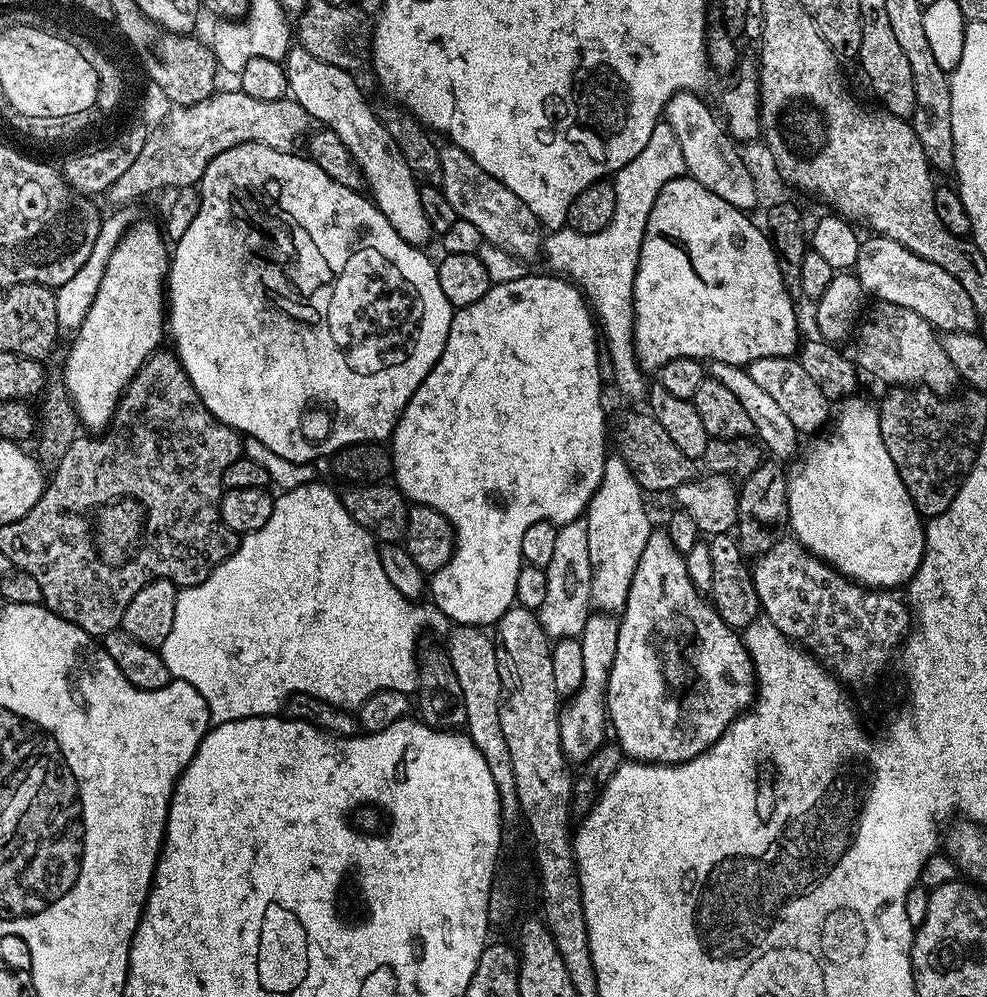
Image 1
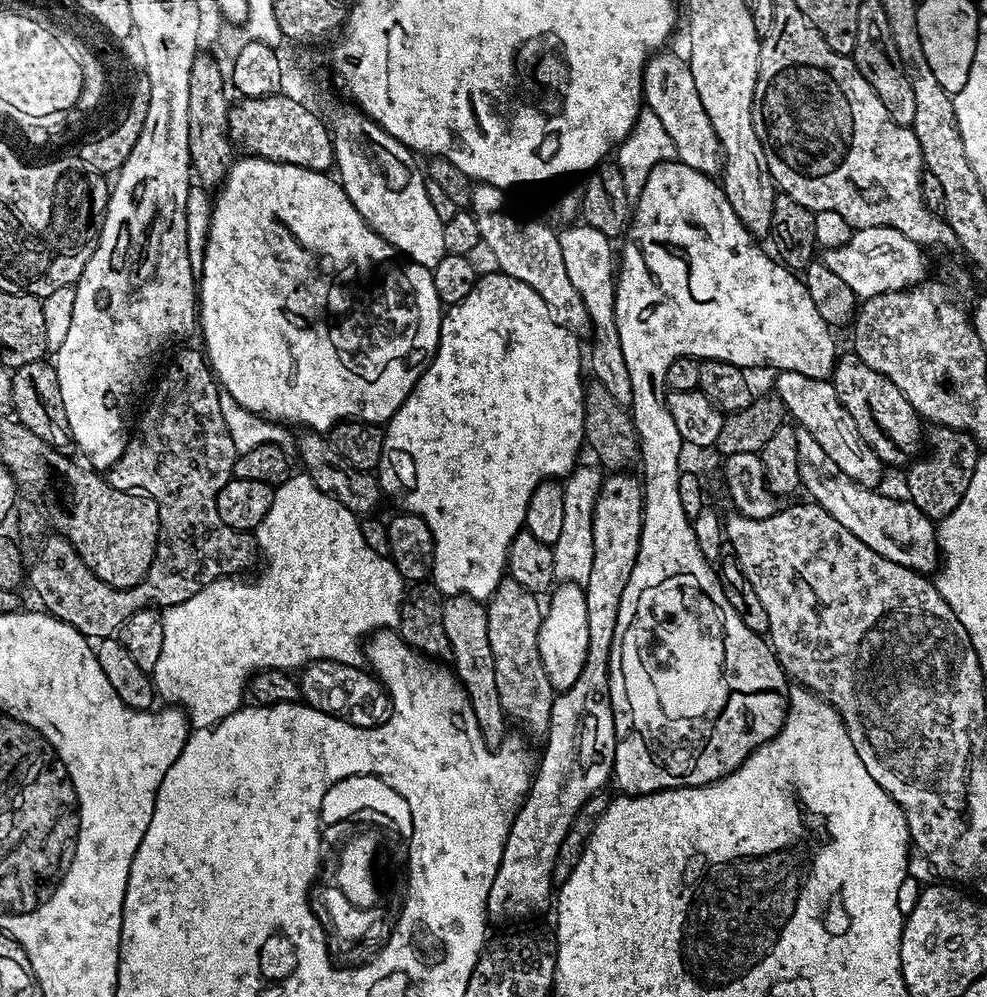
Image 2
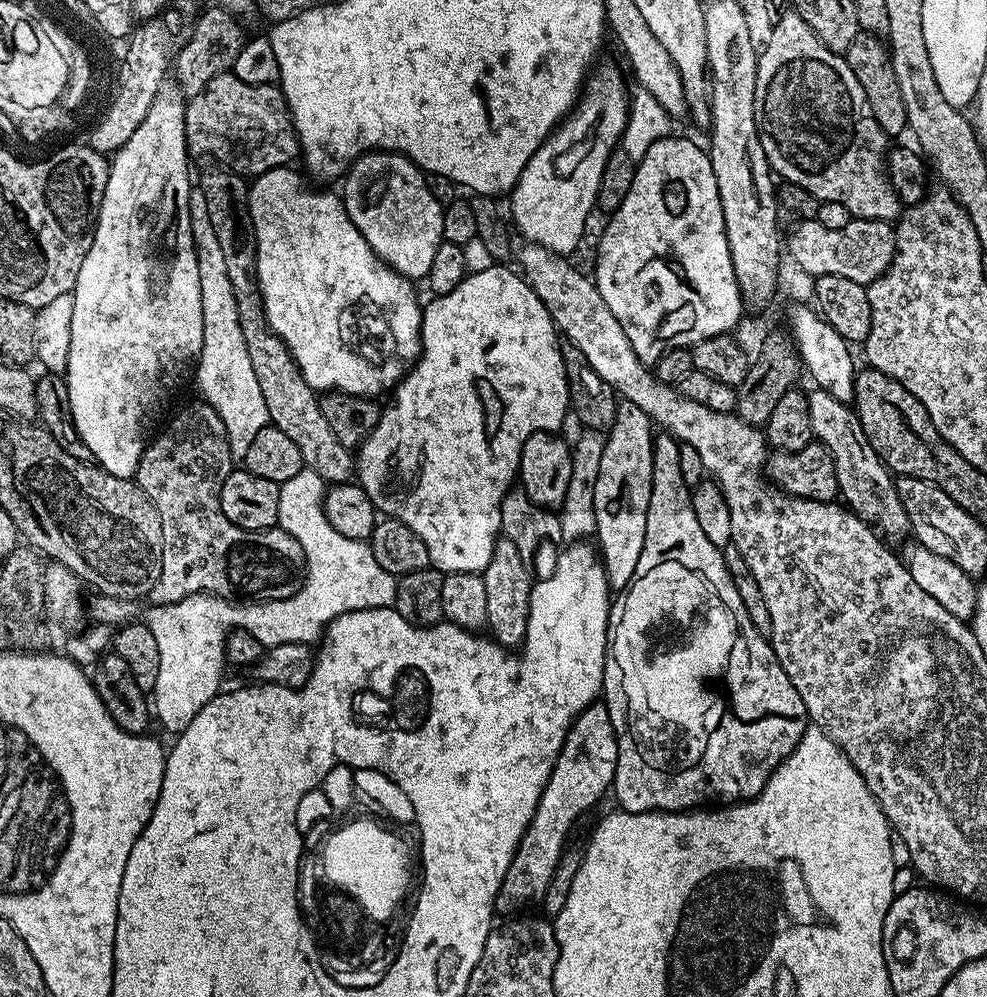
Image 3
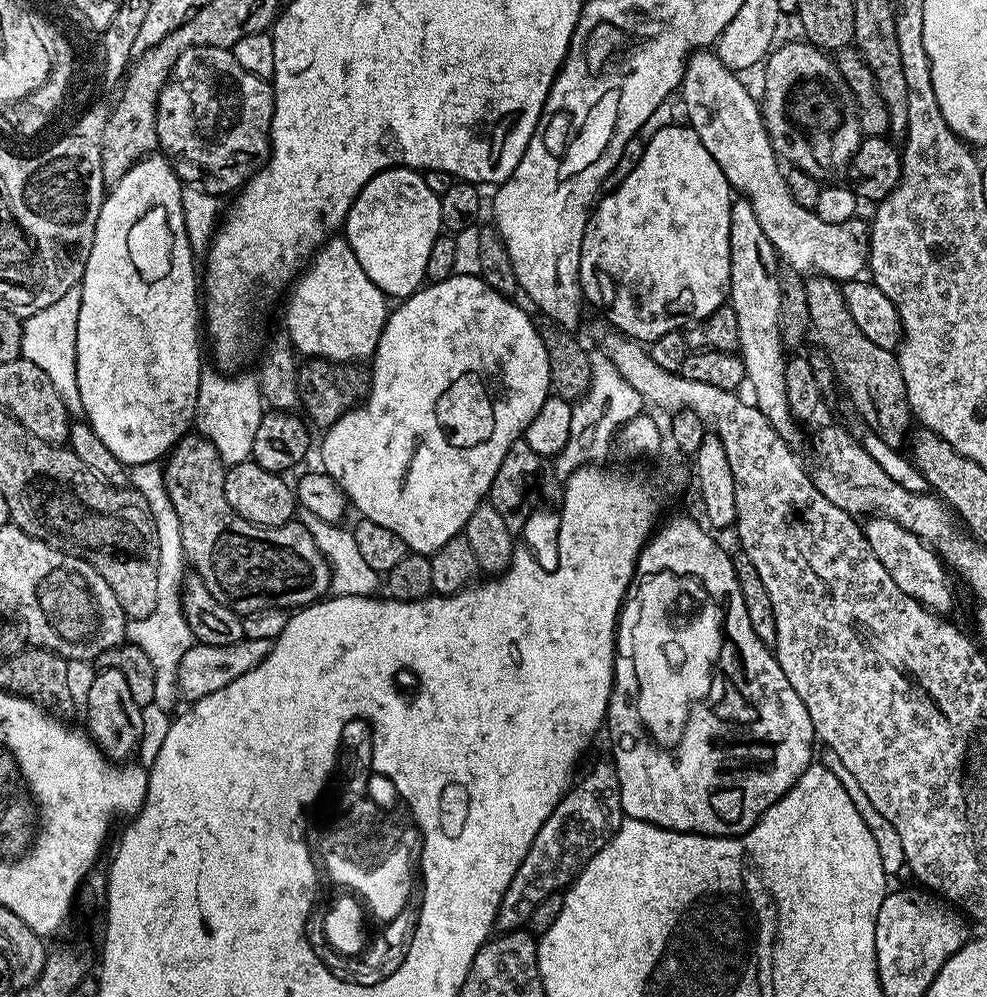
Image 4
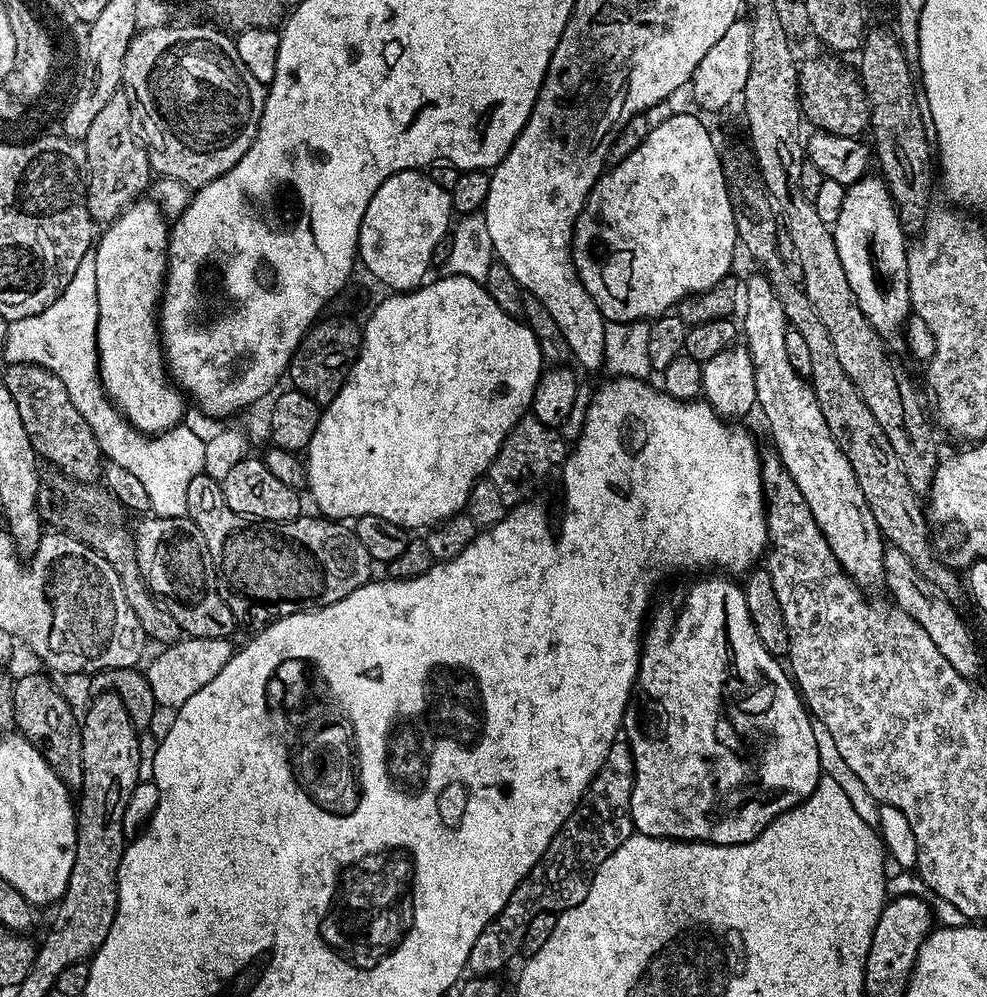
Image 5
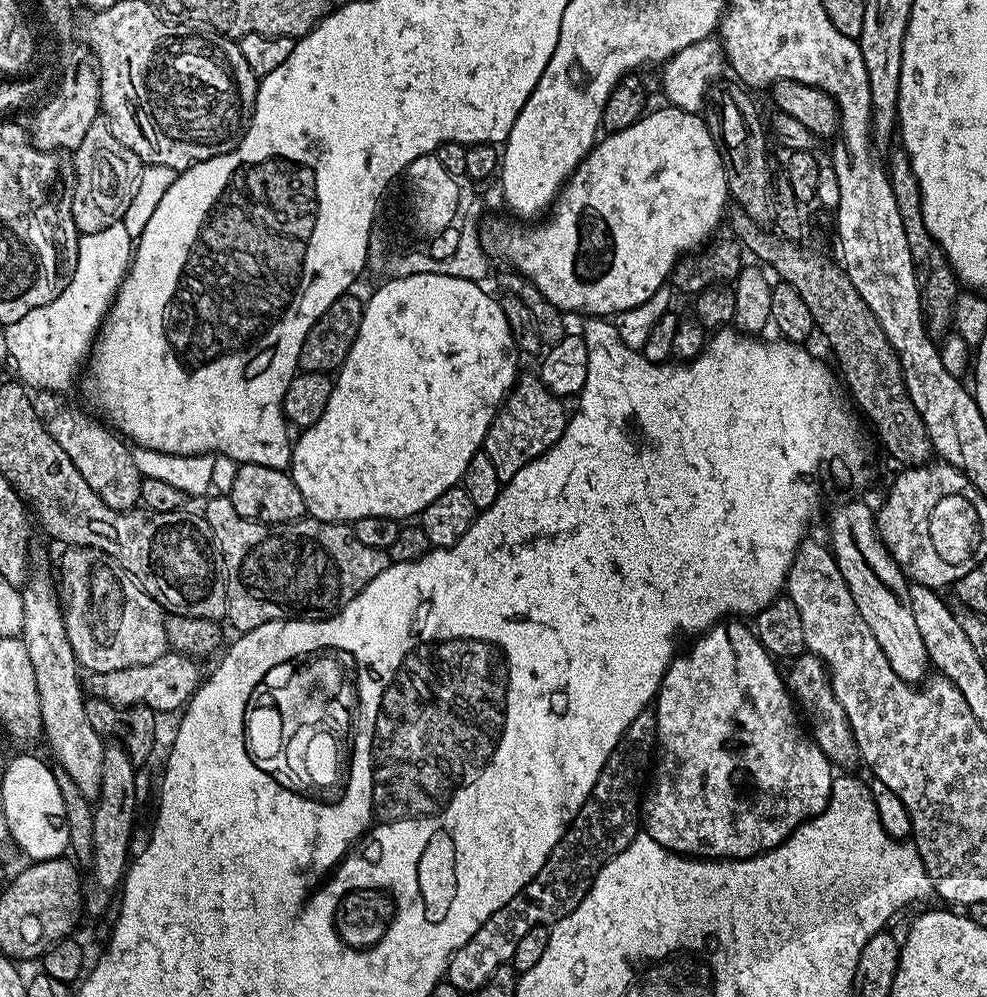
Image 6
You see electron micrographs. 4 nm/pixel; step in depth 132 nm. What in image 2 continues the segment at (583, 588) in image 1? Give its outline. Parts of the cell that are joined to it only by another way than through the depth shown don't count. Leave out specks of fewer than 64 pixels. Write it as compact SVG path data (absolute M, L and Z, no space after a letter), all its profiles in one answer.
M583 464L573 468L563 481L562 534L558 534L558 542L551 545L556 580L581 586L590 578L590 566L594 563L594 510L602 483L601 469Z

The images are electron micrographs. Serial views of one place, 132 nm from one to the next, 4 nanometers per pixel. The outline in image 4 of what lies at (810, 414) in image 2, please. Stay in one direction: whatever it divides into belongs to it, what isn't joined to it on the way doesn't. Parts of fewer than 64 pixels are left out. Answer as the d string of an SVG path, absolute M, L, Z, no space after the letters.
M872 516L863 521L862 527L866 542L870 542L870 550L874 550L878 562L886 566L886 571L889 572L890 578L894 578L894 582L898 582L898 587L906 590L910 598L914 598L931 612L948 614L952 608L952 588L948 585L950 572L944 561L914 533L890 518Z

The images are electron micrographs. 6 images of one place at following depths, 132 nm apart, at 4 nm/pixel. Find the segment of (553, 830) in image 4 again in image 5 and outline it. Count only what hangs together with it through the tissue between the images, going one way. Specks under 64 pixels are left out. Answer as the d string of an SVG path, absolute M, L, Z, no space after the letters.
M617 742L610 746L608 759L602 762L596 777L584 791L583 798L578 802L574 814L566 818L562 830L554 834L550 846L546 846L546 854L526 874L526 878L510 894L506 906L478 934L474 947L470 949L467 971L473 977L495 977L515 956L522 946L522 934L526 934L526 926L530 926L530 918L534 914L555 912L557 914L568 908L578 906L587 894L590 882L598 870L598 866L626 838L634 835L632 815L630 814L630 798L634 786L634 764L632 752L627 743Z

